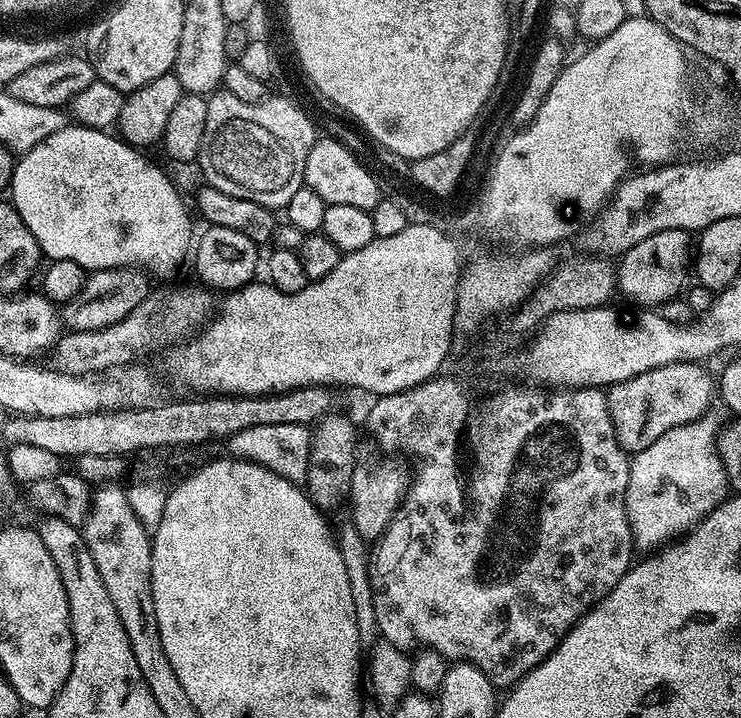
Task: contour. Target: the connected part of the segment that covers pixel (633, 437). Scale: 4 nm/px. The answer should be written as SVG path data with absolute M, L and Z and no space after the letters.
M677 362L658 366L654 370L646 370L634 378L626 378L626 382L618 382L607 389L608 410L610 412L610 422L614 426L616 441L620 447L629 454L635 454L646 450L650 442L658 442L666 430L674 426L689 424L705 415L707 408L714 400L714 376L711 376L700 362Z

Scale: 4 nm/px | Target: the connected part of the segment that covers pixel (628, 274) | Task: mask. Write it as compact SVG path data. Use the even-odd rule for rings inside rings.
M675 228L638 242L638 246L634 246L619 257L619 291L621 293L624 291L636 306L659 306L668 300L677 299L689 283L690 265L694 260L693 249L691 247L688 249L688 240L690 240L689 233Z

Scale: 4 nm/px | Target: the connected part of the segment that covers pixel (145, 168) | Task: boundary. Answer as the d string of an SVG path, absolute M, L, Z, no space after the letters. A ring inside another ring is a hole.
M73 123L72 128L57 127L54 134L50 134L44 141L38 142L36 146L23 153L15 161L12 170L12 182L10 185L10 203L16 212L26 222L30 234L38 242L41 253L49 261L69 260L78 262L86 270L99 270L102 268L134 268L143 270L145 273L154 275L160 279L160 282L168 282L172 275L180 268L180 263L184 259L189 259L190 253L194 248L194 232L192 236L192 220L188 217L188 212L184 209L184 204L180 201L180 192L172 185L172 180L155 164L152 160L147 160L145 153L141 149L132 147L125 140L121 140L119 135L113 134L108 130L99 128L83 128L78 123Z

